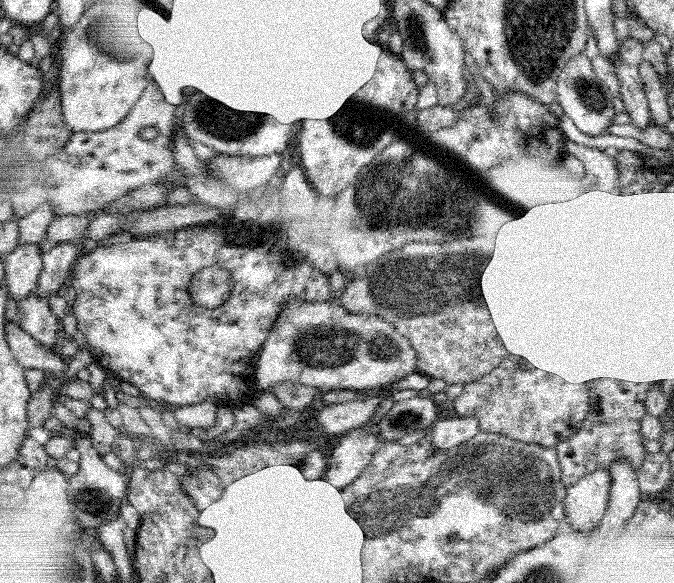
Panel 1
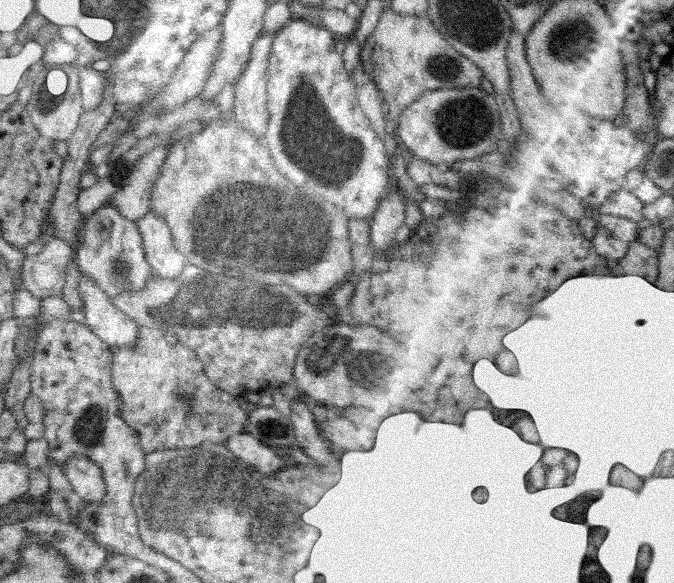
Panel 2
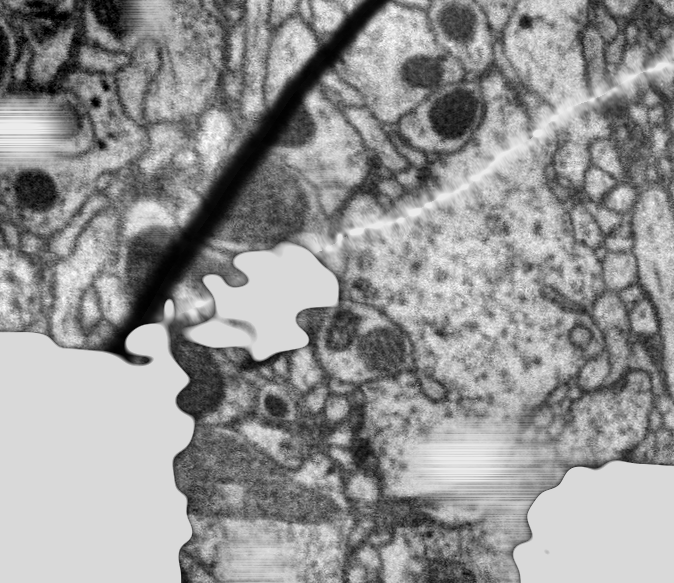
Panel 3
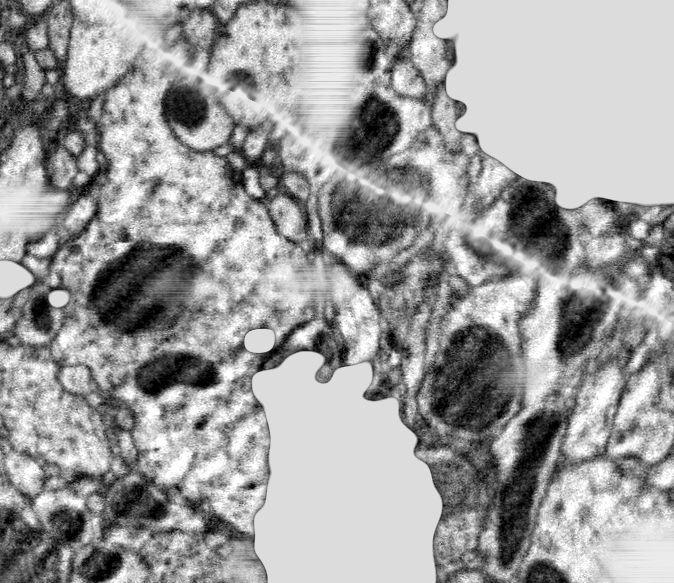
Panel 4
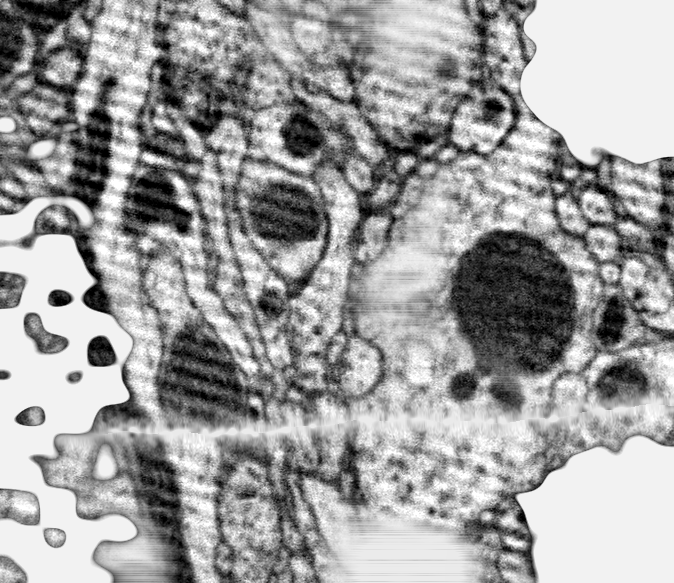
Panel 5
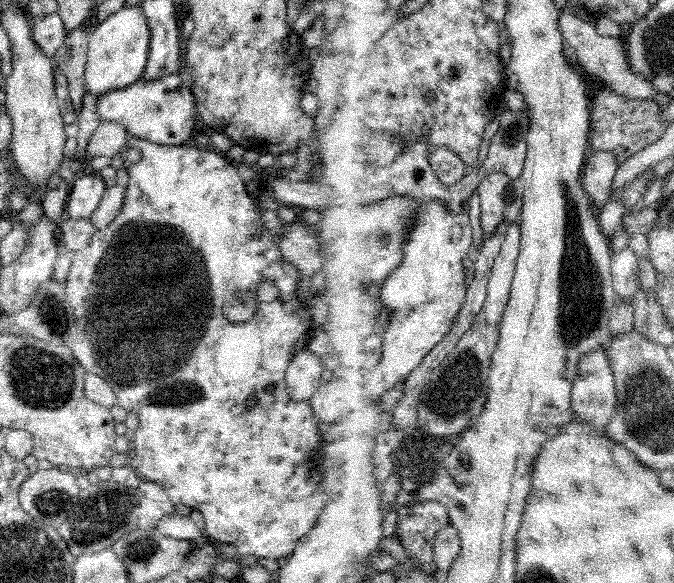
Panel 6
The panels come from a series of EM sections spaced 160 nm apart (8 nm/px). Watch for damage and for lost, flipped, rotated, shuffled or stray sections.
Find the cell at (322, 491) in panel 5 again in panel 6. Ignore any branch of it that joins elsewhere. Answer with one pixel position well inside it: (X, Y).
(310, 559)

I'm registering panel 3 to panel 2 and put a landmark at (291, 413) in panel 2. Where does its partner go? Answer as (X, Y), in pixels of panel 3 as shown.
(293, 391)

